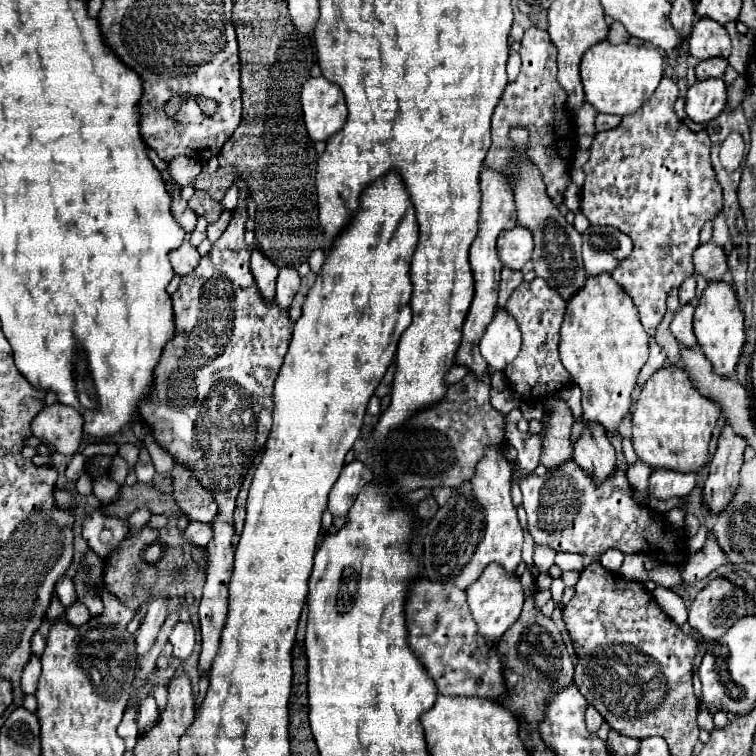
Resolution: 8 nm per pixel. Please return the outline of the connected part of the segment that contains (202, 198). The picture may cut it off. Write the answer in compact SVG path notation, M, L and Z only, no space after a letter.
M195 190L195 196L189 200L189 206L191 210L197 214L197 216L203 216L209 224L217 222L221 212L223 212L223 206L219 202L215 202L209 194L205 194L203 190Z

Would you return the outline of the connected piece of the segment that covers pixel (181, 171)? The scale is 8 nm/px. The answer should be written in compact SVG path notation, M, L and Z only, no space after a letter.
M179 156L169 162L169 172L179 186L193 186L195 178L201 174L201 168L203 166L197 160L187 156Z

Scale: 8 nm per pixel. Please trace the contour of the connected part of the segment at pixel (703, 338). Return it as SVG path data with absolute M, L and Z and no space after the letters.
M725 280L707 282L707 288L703 290L703 296L699 298L699 304L695 308L693 330L695 330L697 342L703 348L707 360L713 364L715 374L733 376L737 360L745 344L745 326L743 326L743 312L739 308L735 290L729 282Z

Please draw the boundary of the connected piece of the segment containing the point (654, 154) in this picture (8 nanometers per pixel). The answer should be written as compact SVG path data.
M663 76L659 88L651 100L635 112L635 116L623 116L621 124L613 130L597 132L591 144L591 158L583 166L585 184L581 188L581 212L591 224L605 224L625 232L633 240L633 252L611 272L613 280L631 296L641 314L641 324L647 332L655 330L663 320L667 306L665 298L669 290L679 288L693 270L693 250L699 246L699 230L707 220L713 220L723 208L721 186L715 178L709 158L709 134L705 130L691 132L675 114L677 84Z

